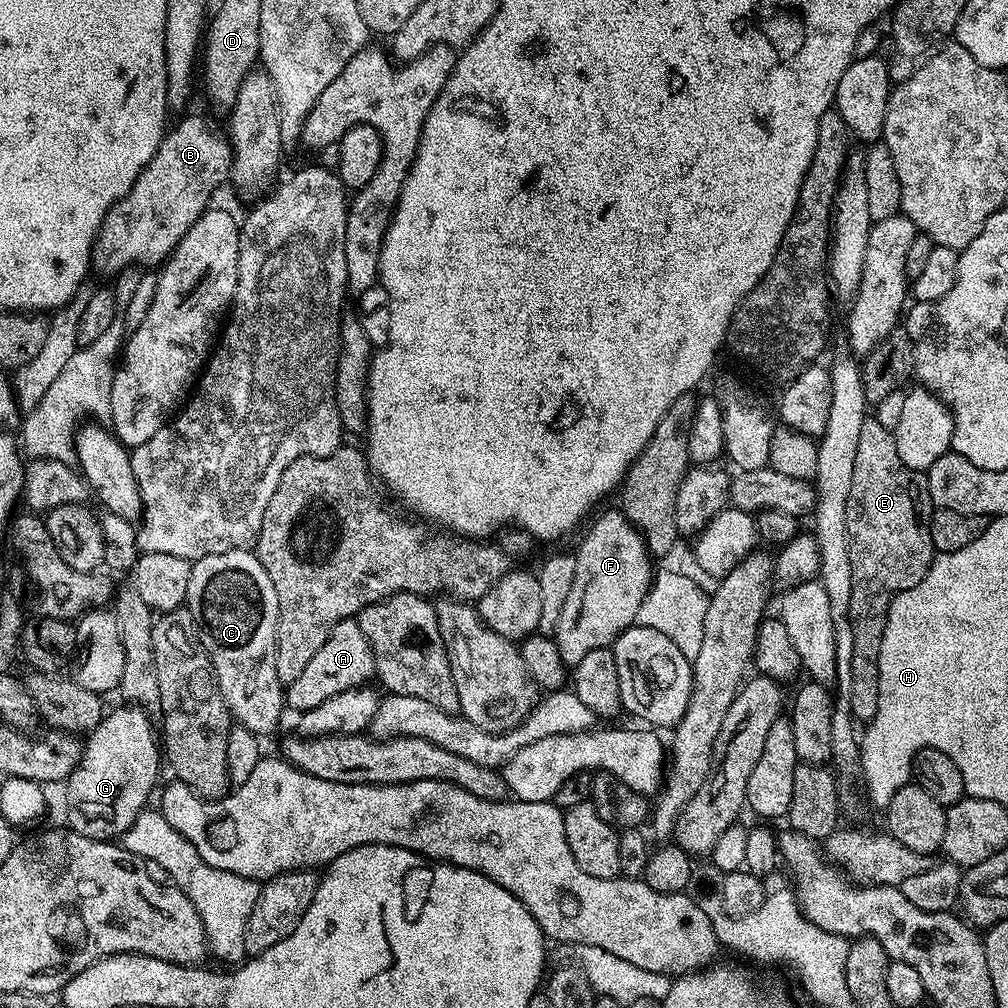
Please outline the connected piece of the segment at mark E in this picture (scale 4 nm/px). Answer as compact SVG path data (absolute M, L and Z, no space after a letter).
M874 418L862 422L858 437L858 454L854 458L854 478L850 478L850 494L846 498L846 530L850 530L850 618L854 630L854 659L851 667L850 710L857 721L867 722L878 714L878 658L882 654L882 634L886 630L888 607L900 592L910 590L926 578L936 547L930 538L933 514L928 477L915 472L898 458L896 433Z

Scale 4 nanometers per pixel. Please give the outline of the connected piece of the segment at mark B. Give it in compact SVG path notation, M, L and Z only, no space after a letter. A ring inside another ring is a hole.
M188 116L176 125L171 125L164 141L158 146L154 158L138 174L134 186L106 214L102 226L92 243L91 267L104 276L115 278L127 268L160 266L171 256L178 242L198 222L198 218L207 212L213 203L212 195L223 186L232 175L232 145L229 137L220 132L204 116Z

